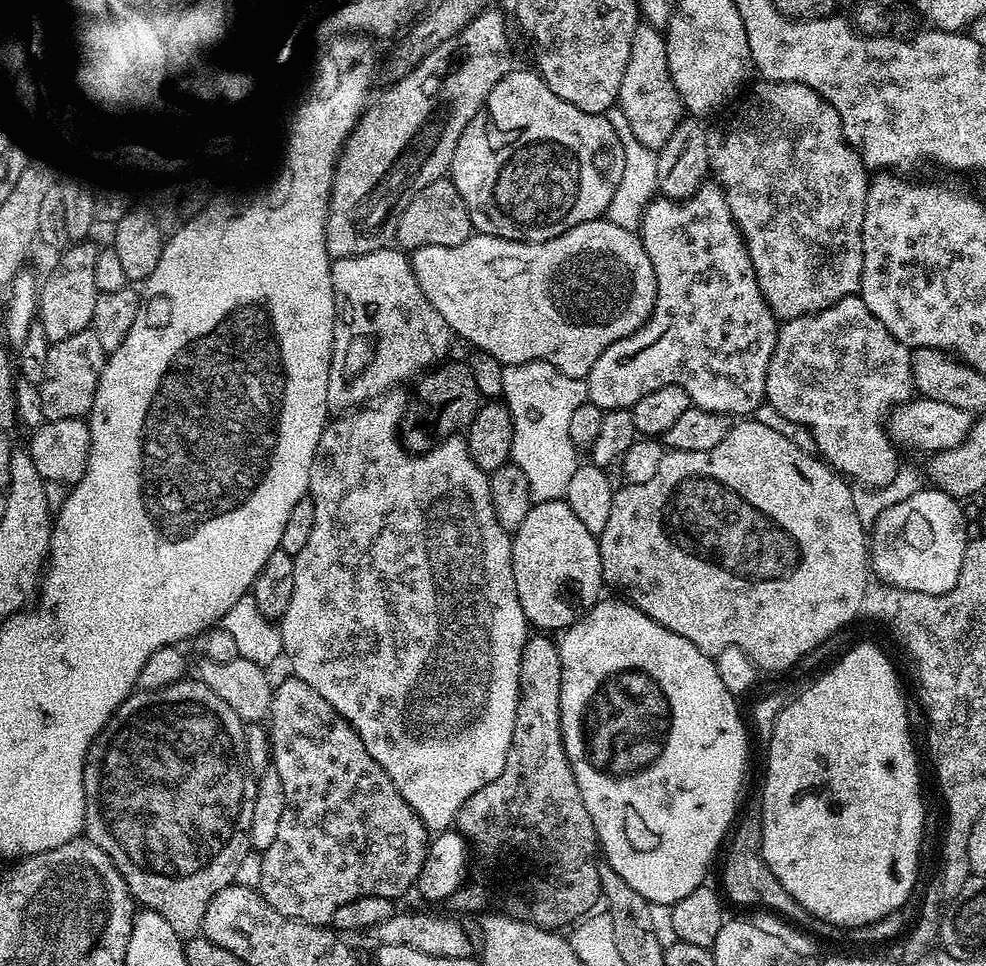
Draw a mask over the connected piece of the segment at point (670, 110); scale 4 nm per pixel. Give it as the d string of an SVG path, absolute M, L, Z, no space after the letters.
M642 22L636 27L628 70L620 87L618 107L624 111L626 118L630 118L634 138L638 138L642 146L653 150L666 146L676 127L685 119L684 101L672 81L665 33L647 22Z

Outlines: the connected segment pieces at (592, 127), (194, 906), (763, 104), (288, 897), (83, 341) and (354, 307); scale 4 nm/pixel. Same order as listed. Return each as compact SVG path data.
M513 70L500 79L494 90L488 95L486 115L483 118L473 120L471 126L462 134L462 138L454 150L450 179L453 186L458 190L458 194L462 194L462 198L470 210L473 229L482 236L497 236L507 240L525 240L526 242L542 242L550 238L558 238L558 234L569 232L574 226L578 226L582 222L601 219L608 211L610 198L614 198L614 190L618 190L618 182L622 182L624 147L620 141L620 135L614 130L614 126L610 126L607 115L578 110L578 106L570 106L570 102L558 98L558 94L554 94L554 90L550 90L550 86L539 71L531 71Z
M185 678L162 690L133 691L132 695L125 698L114 715L106 721L104 729L96 735L84 760L83 835L112 859L118 874L122 874L126 886L132 891L133 901L166 918L166 922L174 926L174 930L181 938L201 935L206 906L214 898L214 894L218 894L218 890L235 881L238 862L242 862L242 858L246 858L250 850L248 835L252 806L251 803L246 802L250 792L250 780L248 784L250 776L246 771L244 759L244 726L244 721L238 718L238 714L234 714L234 710L230 710L230 706L226 706L226 702L222 702L222 698L218 698L218 694L214 694L214 690L210 690L210 686L206 686L198 678Z
M764 80L760 84L753 83L750 91L743 97L744 105L725 122L721 128L712 128L708 134L708 149L710 150L710 172L718 181L721 190L726 194L726 202L730 206L730 214L734 214L734 222L744 236L744 245L750 254L750 262L754 266L754 274L758 278L758 286L775 314L777 321L793 320L799 316L812 316L815 312L834 306L847 296L859 293L862 282L862 218L866 214L866 198L870 183L869 169L865 168L862 158L848 145L842 130L840 116L834 106L826 103L810 86L802 86L794 82L774 82Z
M287 679L273 687L272 711L270 713L270 764L271 767L278 770L278 778L282 778L284 809L282 810L282 822L278 825L278 834L274 838L274 842L270 842L270 846L260 857L262 882L258 891L261 896L266 898L266 902L270 902L270 906L274 906L274 910L278 910L278 914L286 914L290 918L301 920L307 924L328 926L332 923L334 910L338 910L338 906L346 906L346 902L354 902L354 898L377 896L396 902L399 901L399 896L407 894L408 888L410 892L428 853L430 832L424 827L415 810L406 802L406 798L402 798L402 794L398 790L398 786L394 786L390 774L386 774L386 770L382 770L382 766L378 766L378 762L374 762L374 758L370 758L370 750L366 750L366 746L362 746L362 738L358 738L358 734L352 729L350 722L346 722L346 718L338 715L334 706L330 706L330 702L326 702L326 698L322 698L322 694L318 694L318 690L306 686L306 682L301 680Z
M90 330L52 345L50 355L46 358L46 374L38 386L47 421L87 417L92 411L105 359L106 354L102 350L102 342L98 342L98 334Z
M389 246L370 254L333 260L332 281L338 301L328 375L328 406L333 413L344 414L367 406L397 386L404 386L400 384L407 380L415 381L421 373L439 365L447 357L444 355L454 341L454 334L446 326L446 318L442 318L442 314L434 310L430 298L422 294L422 286L418 286L418 278L414 278L412 261L403 251Z

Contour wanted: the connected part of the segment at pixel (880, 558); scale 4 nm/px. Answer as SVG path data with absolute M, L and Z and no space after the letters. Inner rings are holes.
M925 486L907 500L885 510L870 529L870 568L901 593L936 594L938 586L950 586L960 573L964 548L970 539L964 525L961 501L938 488ZM944 552L952 564L936 564Z

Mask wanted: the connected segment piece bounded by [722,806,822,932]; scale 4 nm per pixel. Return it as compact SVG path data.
M752 806L745 812L743 809L738 823L731 829L730 839L727 841L726 851L723 853L723 856L725 855L723 895L727 899L729 896L736 904L761 904L764 908L773 908L774 911L781 912L786 919L793 920L798 927L805 928L808 932L818 931L819 928L822 928L821 921L817 920L815 916L811 916L802 906L798 906L798 902L794 902L794 898L790 898L790 894L786 894L782 882L778 882L778 878L774 878L770 866L766 866L766 862L762 858L761 830L759 807Z

